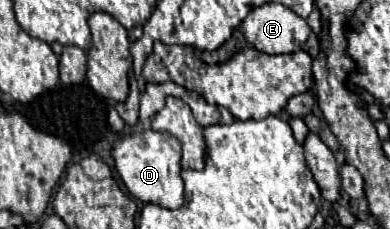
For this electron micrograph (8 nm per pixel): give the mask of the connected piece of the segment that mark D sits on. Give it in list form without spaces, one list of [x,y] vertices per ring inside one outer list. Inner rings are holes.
[[[143,130],[139,134],[119,138],[111,156],[115,160],[115,170],[121,176],[127,190],[141,202],[159,204],[163,208],[179,208],[183,204],[183,182],[181,182],[181,144],[175,136],[167,132]]]

